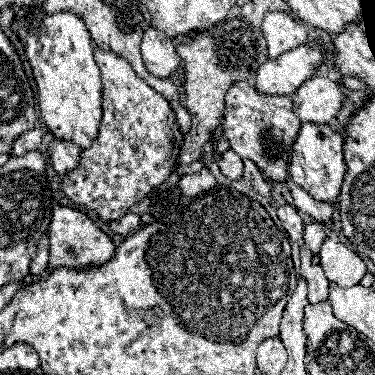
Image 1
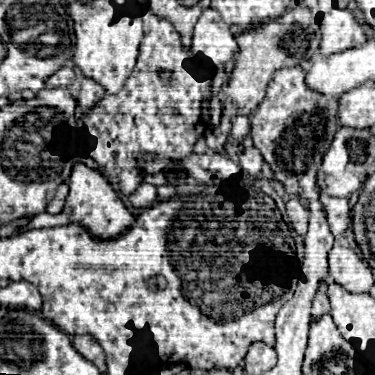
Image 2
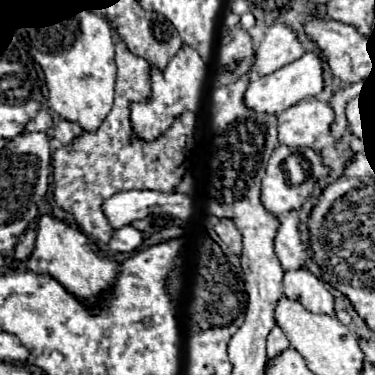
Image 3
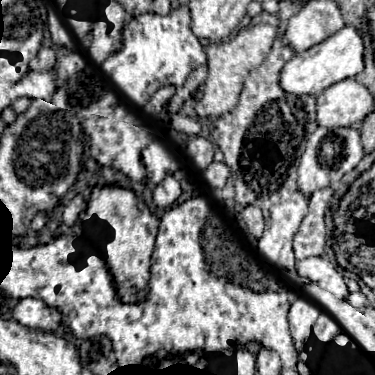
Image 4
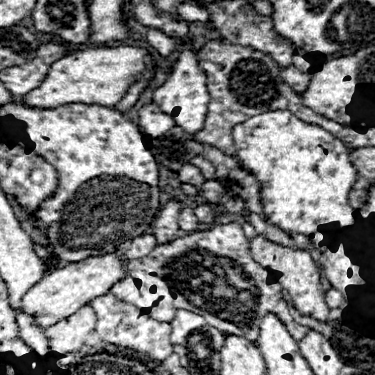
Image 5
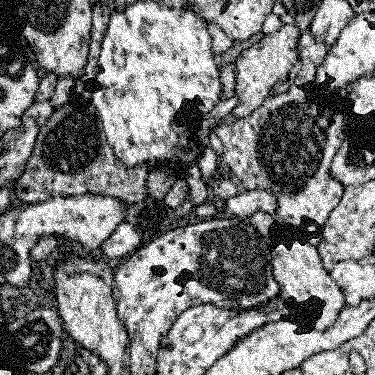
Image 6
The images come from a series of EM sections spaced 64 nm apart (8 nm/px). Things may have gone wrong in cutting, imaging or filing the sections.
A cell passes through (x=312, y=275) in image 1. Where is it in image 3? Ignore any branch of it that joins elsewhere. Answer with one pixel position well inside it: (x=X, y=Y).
(x=278, y=343)

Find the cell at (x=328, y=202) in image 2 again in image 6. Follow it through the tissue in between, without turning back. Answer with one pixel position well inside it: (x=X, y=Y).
(x=351, y=232)

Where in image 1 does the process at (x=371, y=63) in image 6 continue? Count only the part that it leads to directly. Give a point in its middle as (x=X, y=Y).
(x=282, y=76)

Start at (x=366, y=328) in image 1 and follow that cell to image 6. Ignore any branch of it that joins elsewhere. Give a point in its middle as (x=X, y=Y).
(x=297, y=266)

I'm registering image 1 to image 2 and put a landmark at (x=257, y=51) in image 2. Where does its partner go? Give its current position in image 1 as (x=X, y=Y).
(x=208, y=64)

